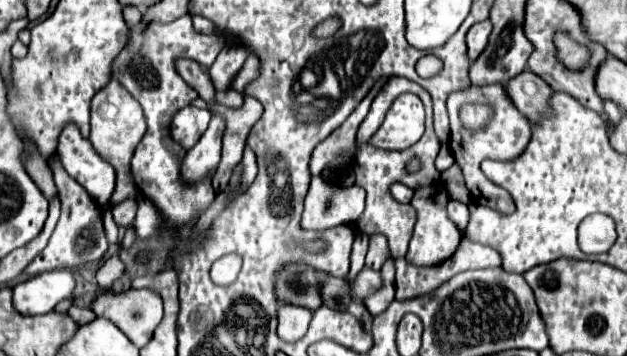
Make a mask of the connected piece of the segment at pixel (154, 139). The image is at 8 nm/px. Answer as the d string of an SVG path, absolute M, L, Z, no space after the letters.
M180 17L172 23L150 23L150 25L134 25L130 31L130 41L122 49L122 53L114 61L112 75L130 91L130 95L140 103L148 129L138 143L134 157L132 157L132 175L134 183L140 189L140 193L158 207L162 215L162 227L160 237L174 239L178 237L178 231L182 225L194 221L202 211L208 209L208 205L214 201L216 193L212 189L212 175L204 177L202 181L184 187L180 181L180 165L186 155L186 151L172 141L168 133L168 123L172 121L174 113L186 105L190 105L198 93L178 75L174 61L176 57L188 57L198 63L214 63L222 47L226 45L224 39L216 39L214 35L202 35L196 33L192 27L190 17Z

